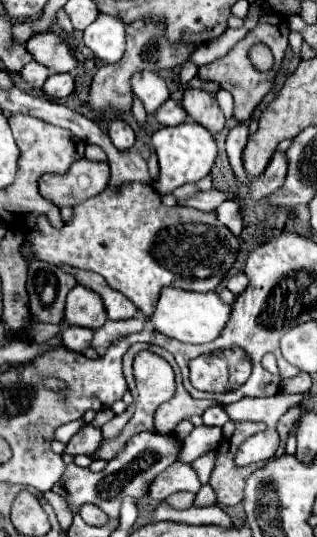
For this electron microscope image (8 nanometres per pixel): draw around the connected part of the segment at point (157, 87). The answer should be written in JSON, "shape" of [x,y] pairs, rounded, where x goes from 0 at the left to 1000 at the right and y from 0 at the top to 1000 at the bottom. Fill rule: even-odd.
{"shape":[[[432,134],[413,145],[426,179],[451,190],[464,212],[489,212],[495,201],[533,182],[521,149],[495,134]]]}

